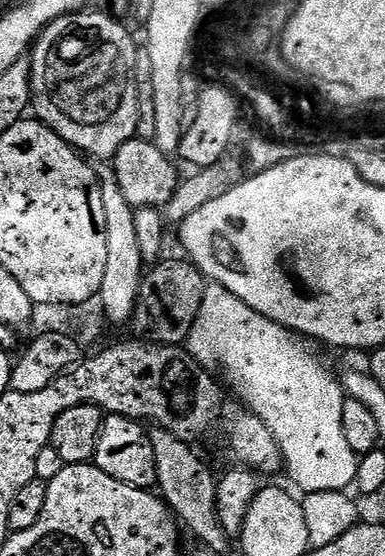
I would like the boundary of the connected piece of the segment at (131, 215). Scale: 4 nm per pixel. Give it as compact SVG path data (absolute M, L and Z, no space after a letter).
M98 166L96 172L103 193L103 217L107 221L107 266L103 268L103 285L99 294L103 299L106 320L110 324L128 324L133 318L141 281L147 271L147 264L139 253L139 241L135 238L137 211L127 205L127 197L123 197L123 189L119 189L119 177L112 166Z

